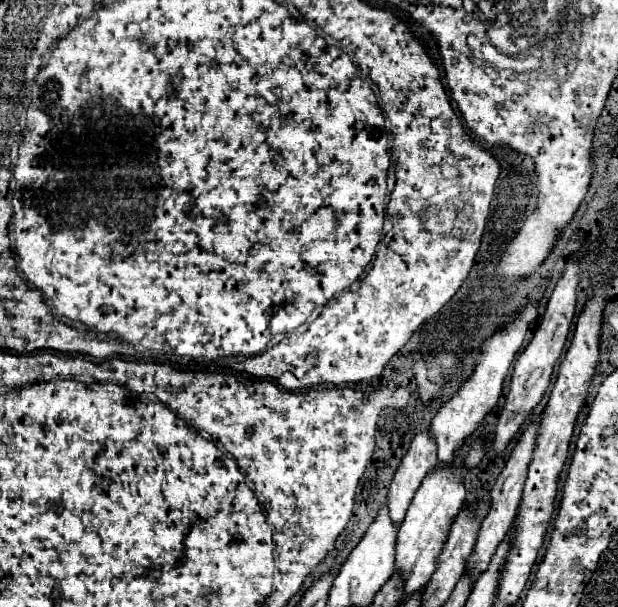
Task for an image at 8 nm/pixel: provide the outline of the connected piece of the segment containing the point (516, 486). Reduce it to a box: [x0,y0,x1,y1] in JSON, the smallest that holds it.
[466,416,540,586]

